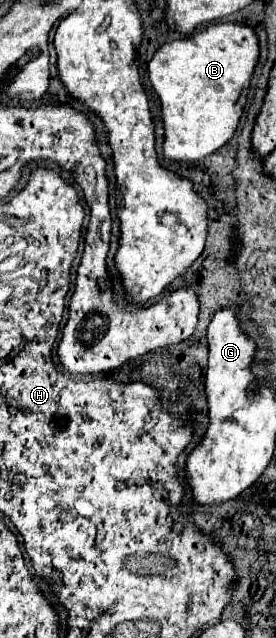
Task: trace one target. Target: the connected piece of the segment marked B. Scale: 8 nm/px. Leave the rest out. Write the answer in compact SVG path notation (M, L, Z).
M214 23L200 33L166 43L156 51L148 63L148 77L162 103L166 159L202 159L232 139L246 105L258 57L258 35L240 23Z

